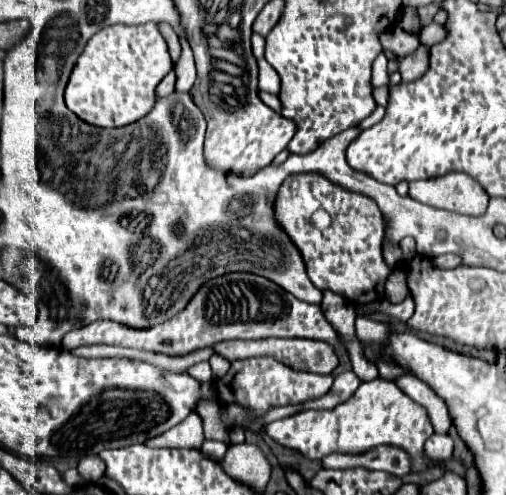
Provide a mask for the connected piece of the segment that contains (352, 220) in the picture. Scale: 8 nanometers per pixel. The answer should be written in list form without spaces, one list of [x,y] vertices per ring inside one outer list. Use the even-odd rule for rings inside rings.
[[[318,172],[290,174],[278,188],[274,200],[274,220],[288,234],[292,244],[302,254],[308,278],[320,290],[332,290],[346,300],[359,304],[381,298],[386,278],[392,272],[382,258],[384,218],[378,204],[364,196],[350,192]],[[326,210],[332,218],[330,228],[318,230],[312,224],[312,214]],[[344,250],[344,264],[342,264]]]

